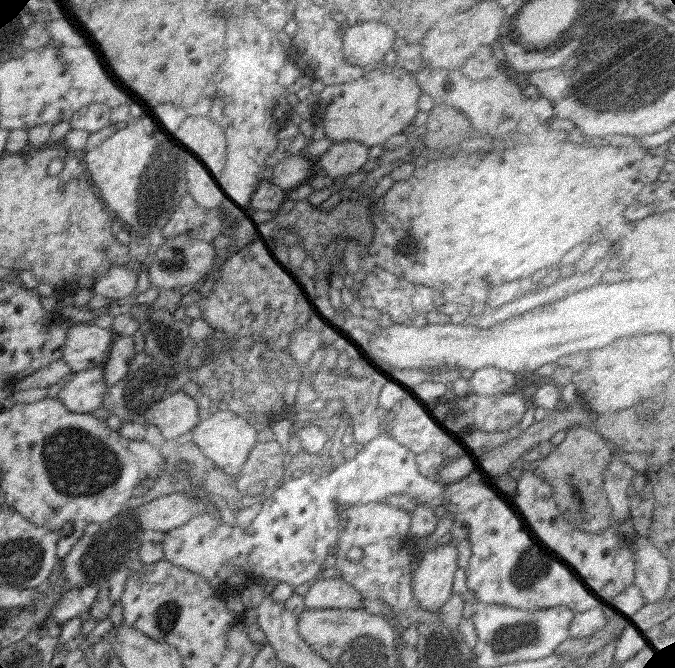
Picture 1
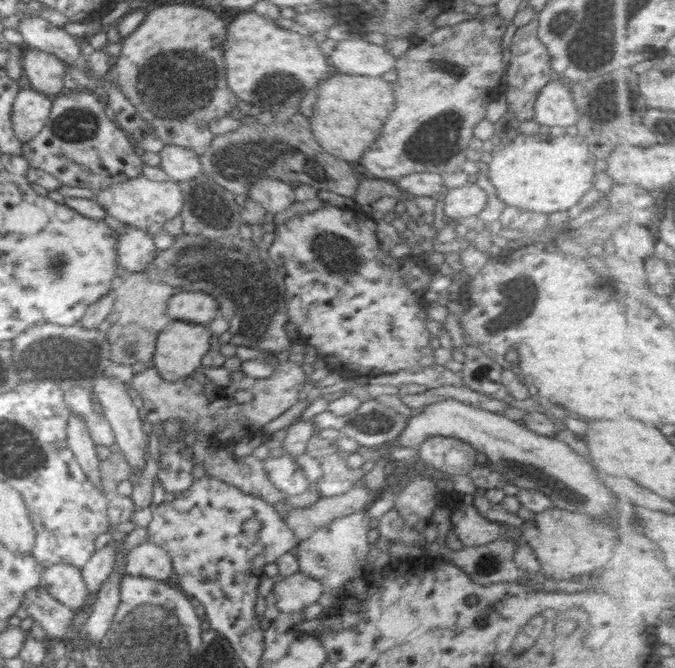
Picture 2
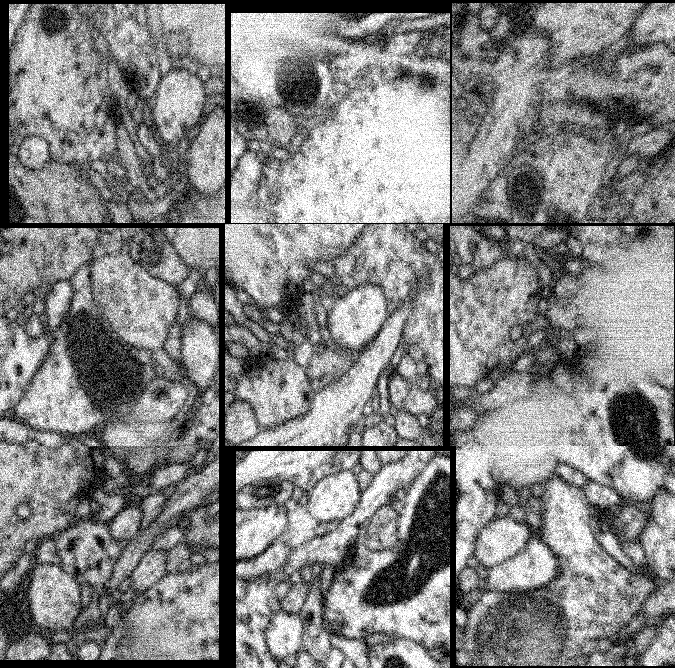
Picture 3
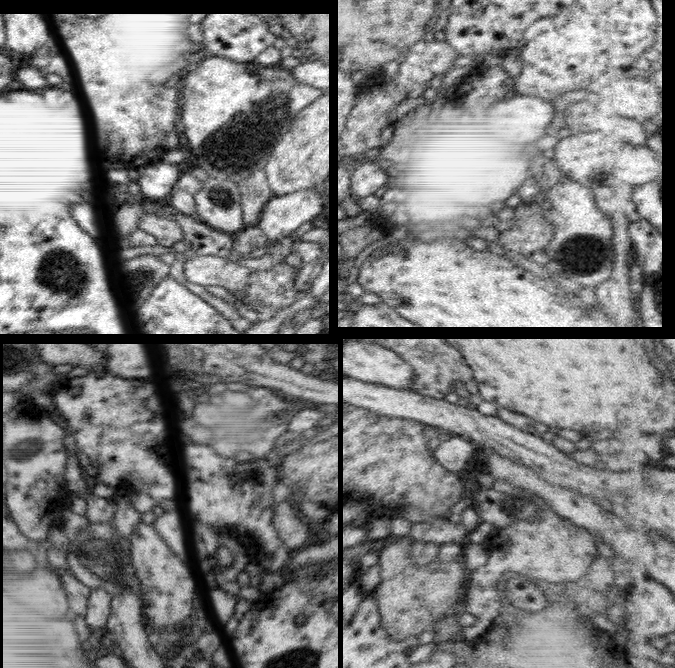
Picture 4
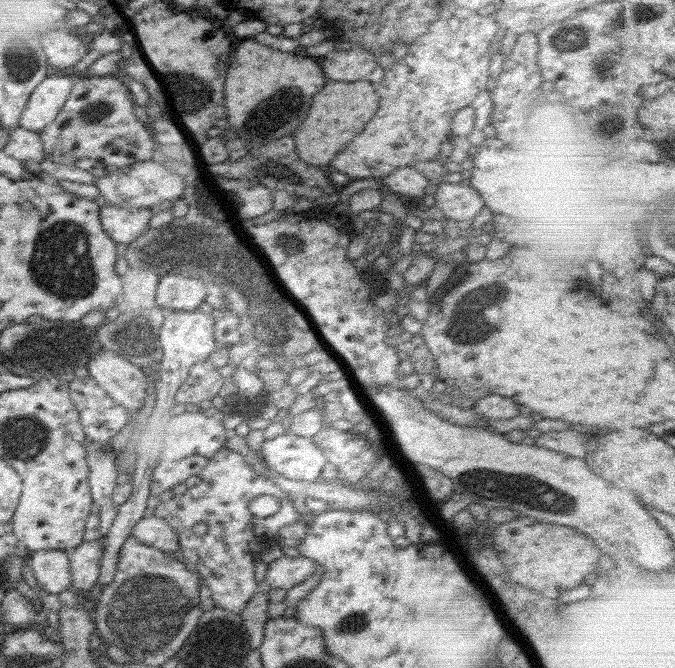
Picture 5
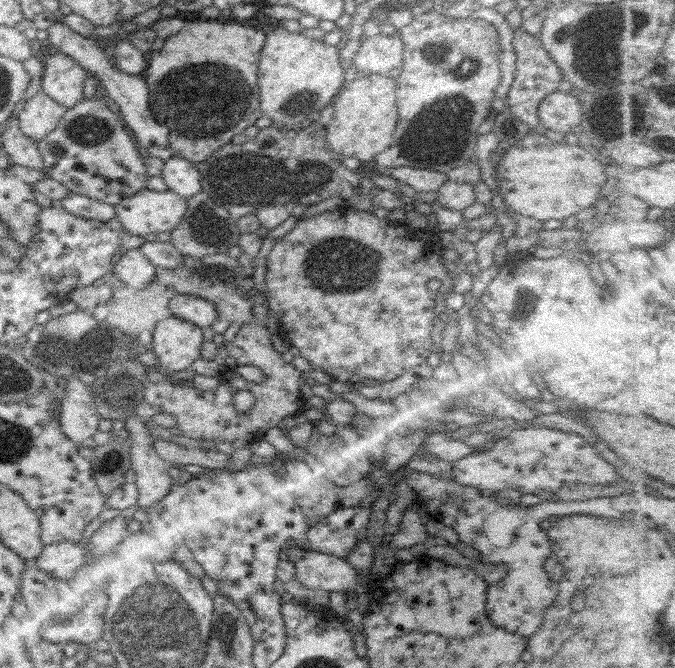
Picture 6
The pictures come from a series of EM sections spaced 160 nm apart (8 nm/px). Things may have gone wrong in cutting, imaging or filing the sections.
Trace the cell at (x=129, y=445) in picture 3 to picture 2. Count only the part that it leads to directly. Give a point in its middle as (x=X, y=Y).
(x=179, y=163)

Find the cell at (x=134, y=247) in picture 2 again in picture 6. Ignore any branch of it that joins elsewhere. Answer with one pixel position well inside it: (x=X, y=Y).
(x=134, y=268)

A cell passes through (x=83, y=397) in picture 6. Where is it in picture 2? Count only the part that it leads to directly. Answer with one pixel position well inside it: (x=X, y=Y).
(x=79, y=441)

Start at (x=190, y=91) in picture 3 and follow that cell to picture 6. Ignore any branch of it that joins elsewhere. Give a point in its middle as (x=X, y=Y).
(x=562, y=112)

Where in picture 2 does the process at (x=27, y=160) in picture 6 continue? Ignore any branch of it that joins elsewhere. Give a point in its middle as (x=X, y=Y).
(x=0, y=132)

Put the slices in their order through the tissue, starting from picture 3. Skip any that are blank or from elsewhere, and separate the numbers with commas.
3, 4, 1, 5, 2, 6

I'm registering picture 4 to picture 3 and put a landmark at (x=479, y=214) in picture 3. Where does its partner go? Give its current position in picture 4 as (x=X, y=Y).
(x=492, y=456)

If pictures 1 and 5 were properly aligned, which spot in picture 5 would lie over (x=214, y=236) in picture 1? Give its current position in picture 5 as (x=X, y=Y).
(x=278, y=190)

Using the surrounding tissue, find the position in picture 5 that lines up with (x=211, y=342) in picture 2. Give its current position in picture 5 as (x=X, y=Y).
(x=218, y=332)

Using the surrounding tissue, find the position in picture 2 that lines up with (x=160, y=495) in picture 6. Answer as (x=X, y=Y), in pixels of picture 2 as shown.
(x=162, y=507)

